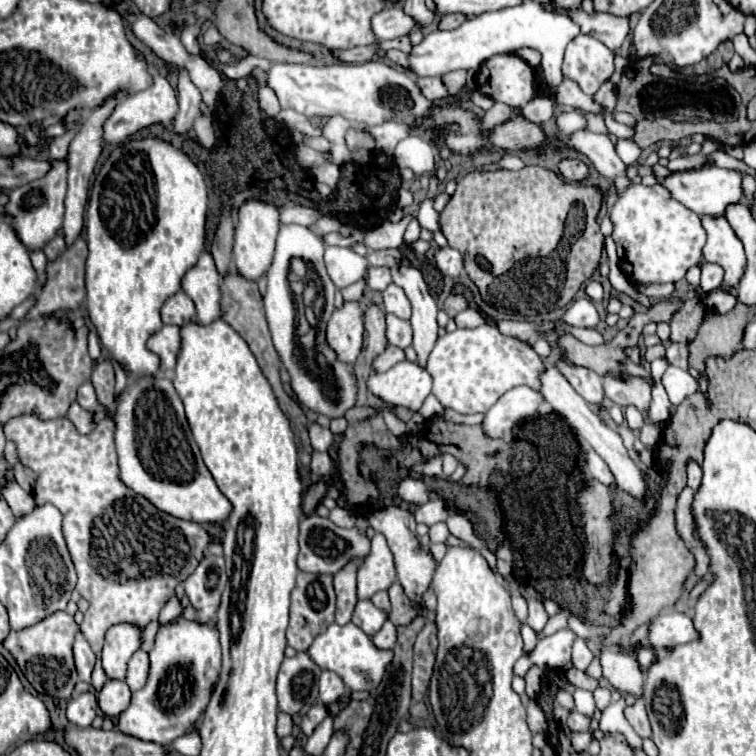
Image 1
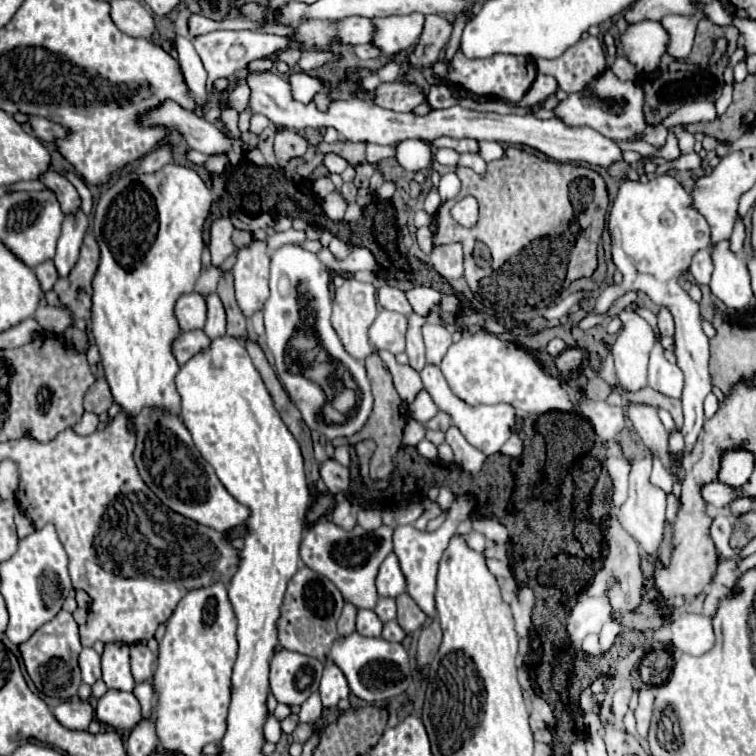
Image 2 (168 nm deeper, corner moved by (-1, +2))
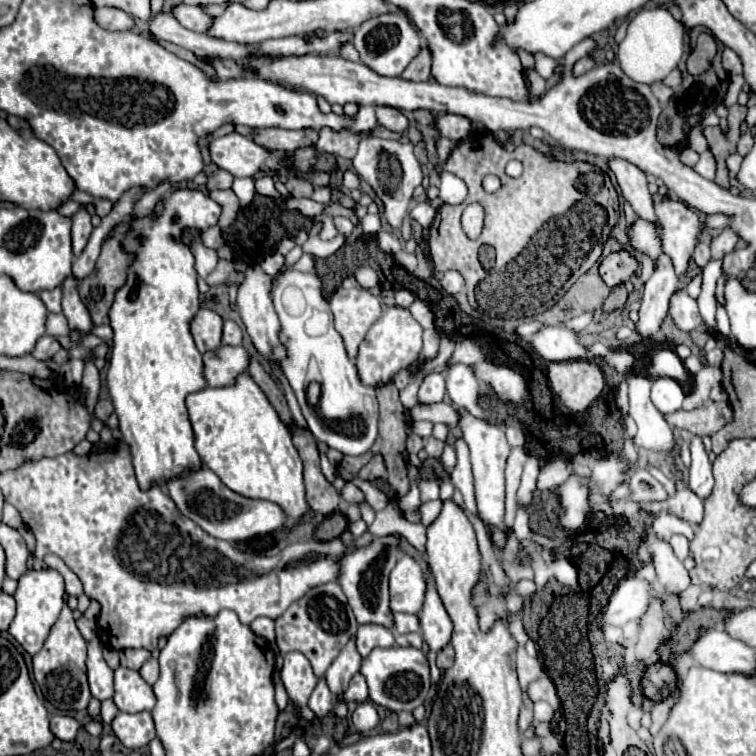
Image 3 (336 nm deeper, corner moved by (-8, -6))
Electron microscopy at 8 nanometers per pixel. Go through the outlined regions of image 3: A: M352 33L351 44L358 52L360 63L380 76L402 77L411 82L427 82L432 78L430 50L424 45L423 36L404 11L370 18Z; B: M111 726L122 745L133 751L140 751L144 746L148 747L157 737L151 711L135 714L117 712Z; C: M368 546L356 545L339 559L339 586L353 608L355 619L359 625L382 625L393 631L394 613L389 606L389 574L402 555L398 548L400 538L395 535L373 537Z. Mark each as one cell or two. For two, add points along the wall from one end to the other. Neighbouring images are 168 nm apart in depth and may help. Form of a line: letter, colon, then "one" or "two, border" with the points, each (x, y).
A: two, border (423, 44), (399, 74), (400, 76)
B: one
C: one

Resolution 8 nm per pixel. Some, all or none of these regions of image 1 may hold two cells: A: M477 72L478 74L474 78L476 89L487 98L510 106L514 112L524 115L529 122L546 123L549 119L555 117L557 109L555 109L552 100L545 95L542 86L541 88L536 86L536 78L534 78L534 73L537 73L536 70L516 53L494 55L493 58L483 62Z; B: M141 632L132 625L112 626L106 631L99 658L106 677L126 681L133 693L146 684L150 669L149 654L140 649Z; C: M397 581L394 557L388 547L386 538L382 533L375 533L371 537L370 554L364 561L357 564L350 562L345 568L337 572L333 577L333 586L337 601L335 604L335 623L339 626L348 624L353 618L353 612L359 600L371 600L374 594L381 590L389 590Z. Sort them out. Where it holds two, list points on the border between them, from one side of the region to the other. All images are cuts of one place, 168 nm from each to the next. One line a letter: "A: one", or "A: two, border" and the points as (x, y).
A: one
B: two, border (139, 649), (129, 658), (126, 664), (125, 680)
C: two, border (358, 564), (356, 567), (356, 594), (359, 599)

